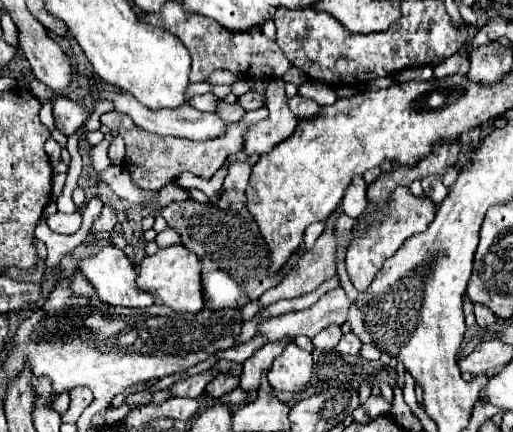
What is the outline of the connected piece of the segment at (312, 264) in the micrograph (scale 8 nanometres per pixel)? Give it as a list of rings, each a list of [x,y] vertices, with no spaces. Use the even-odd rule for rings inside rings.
[[[342,208],[338,212],[332,212],[332,216],[326,220],[324,234],[316,240],[316,246],[312,252],[304,252],[298,266],[276,286],[262,294],[260,302],[262,308],[266,308],[272,302],[278,302],[282,298],[296,298],[314,292],[320,284],[336,276],[336,264],[334,264],[334,252],[336,252],[336,238],[334,238],[334,224],[338,216],[342,214]]]

